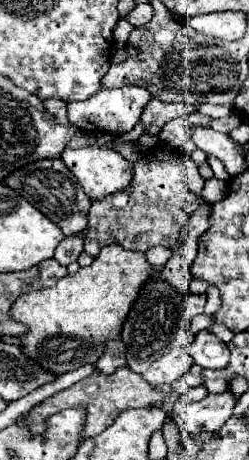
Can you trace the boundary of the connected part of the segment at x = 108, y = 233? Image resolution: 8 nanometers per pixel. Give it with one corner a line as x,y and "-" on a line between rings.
150,150
132,164
132,182
126,190
94,200
88,212
88,228
84,238
84,252
98,256
100,248
120,244
126,250
144,252
152,246
170,248
184,232
188,216
198,208
196,196
186,184
184,166
180,162
182,152
178,150

